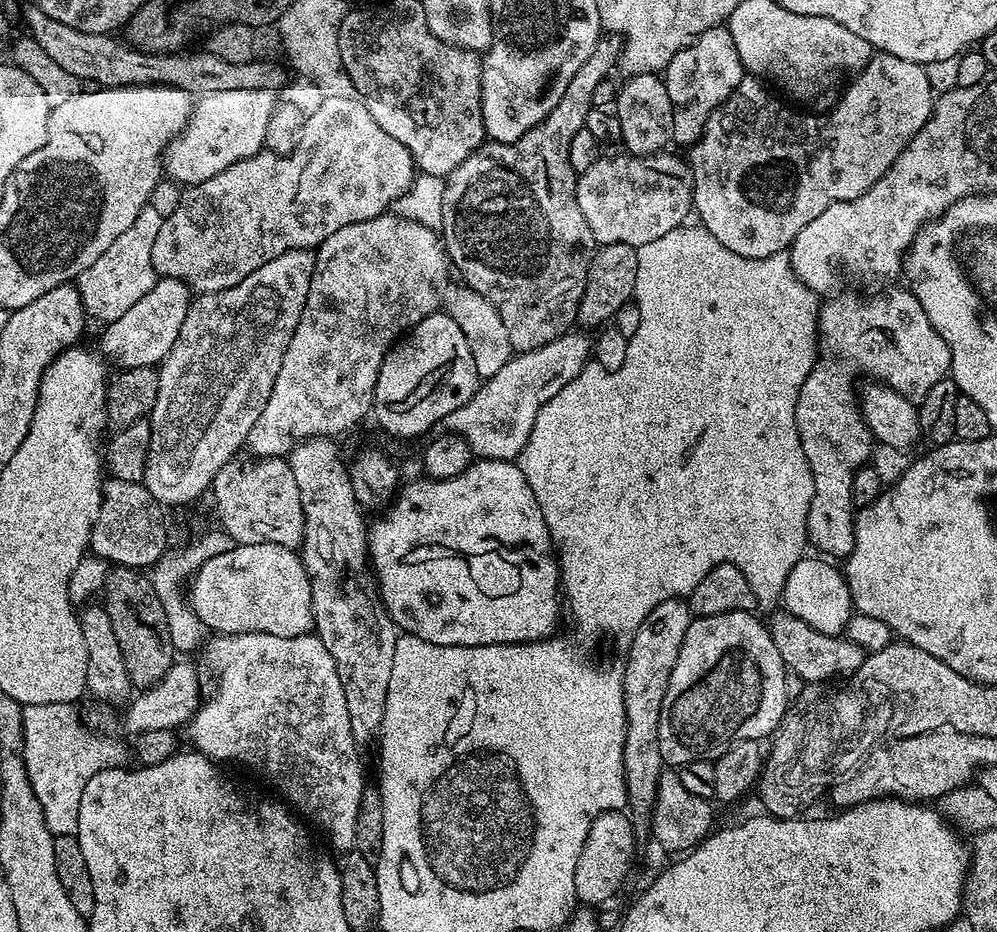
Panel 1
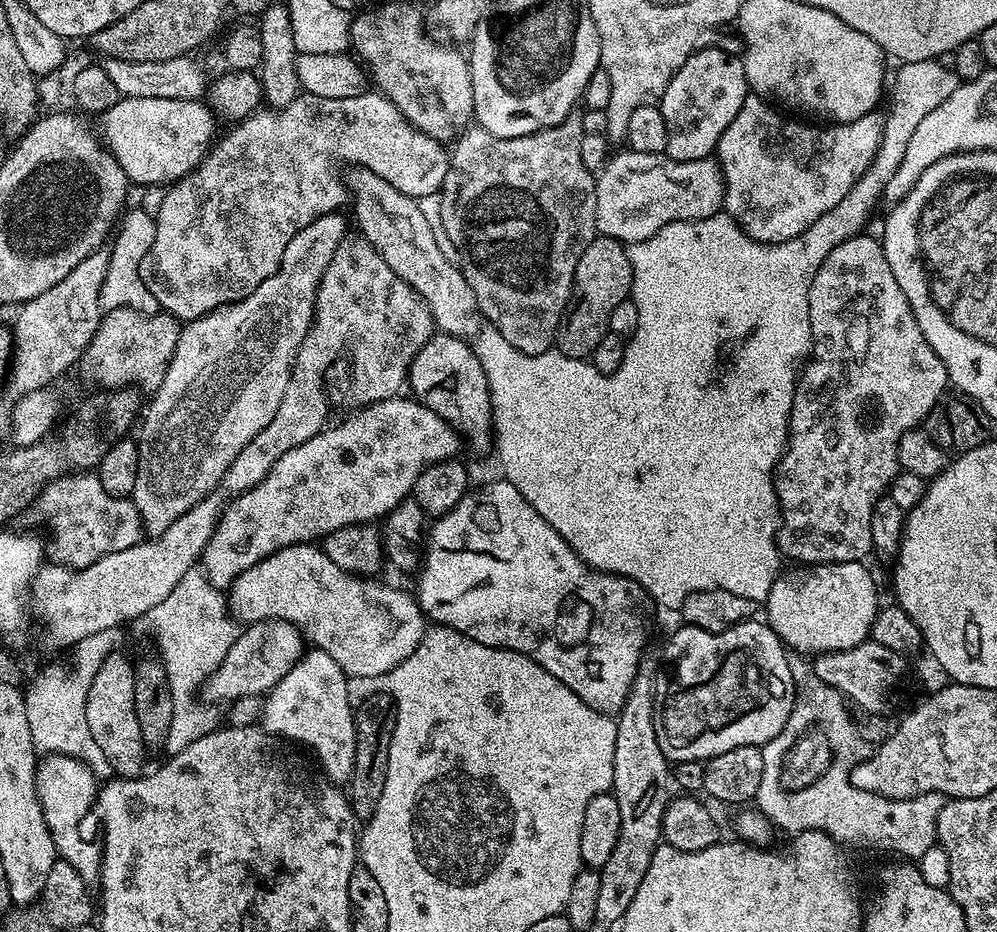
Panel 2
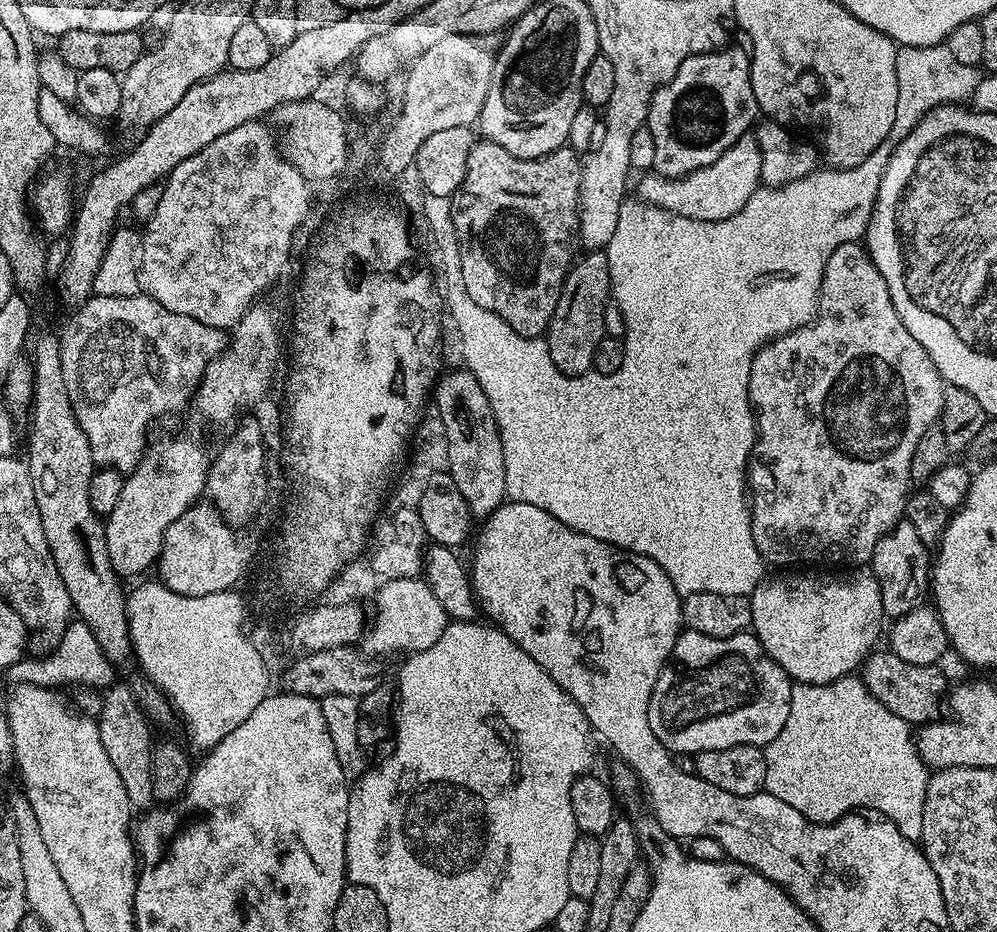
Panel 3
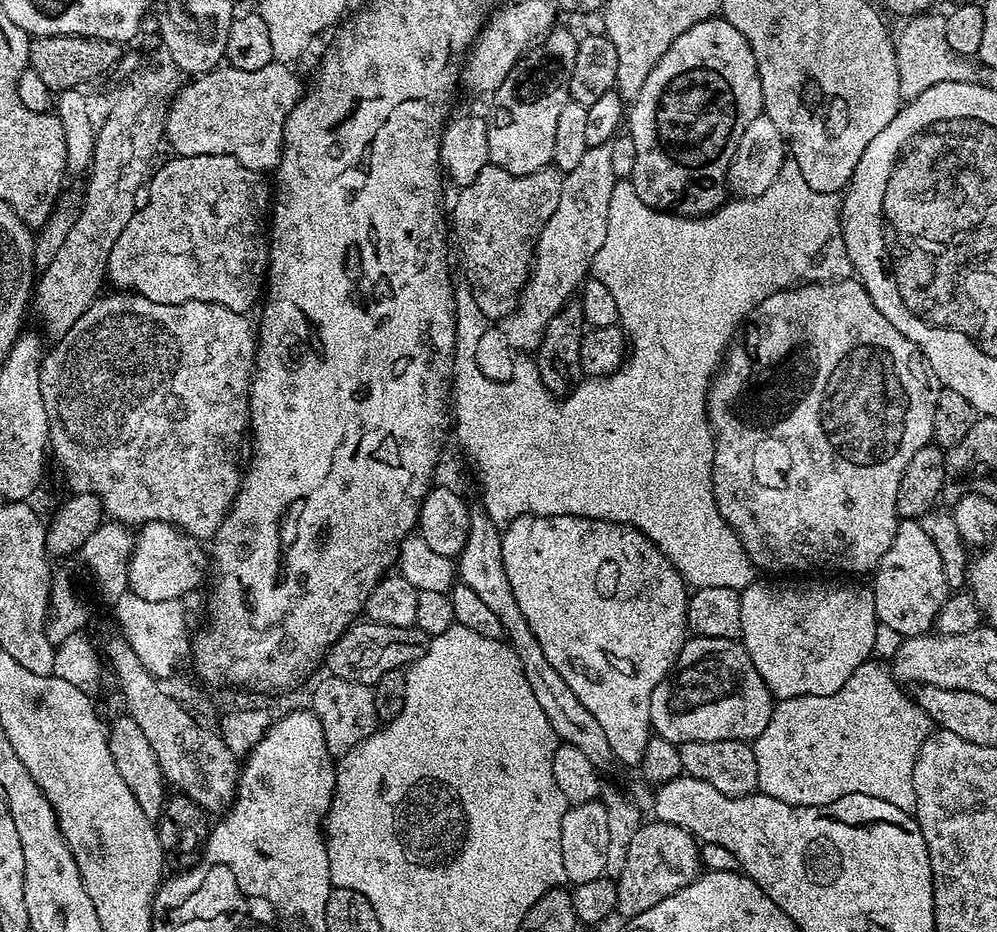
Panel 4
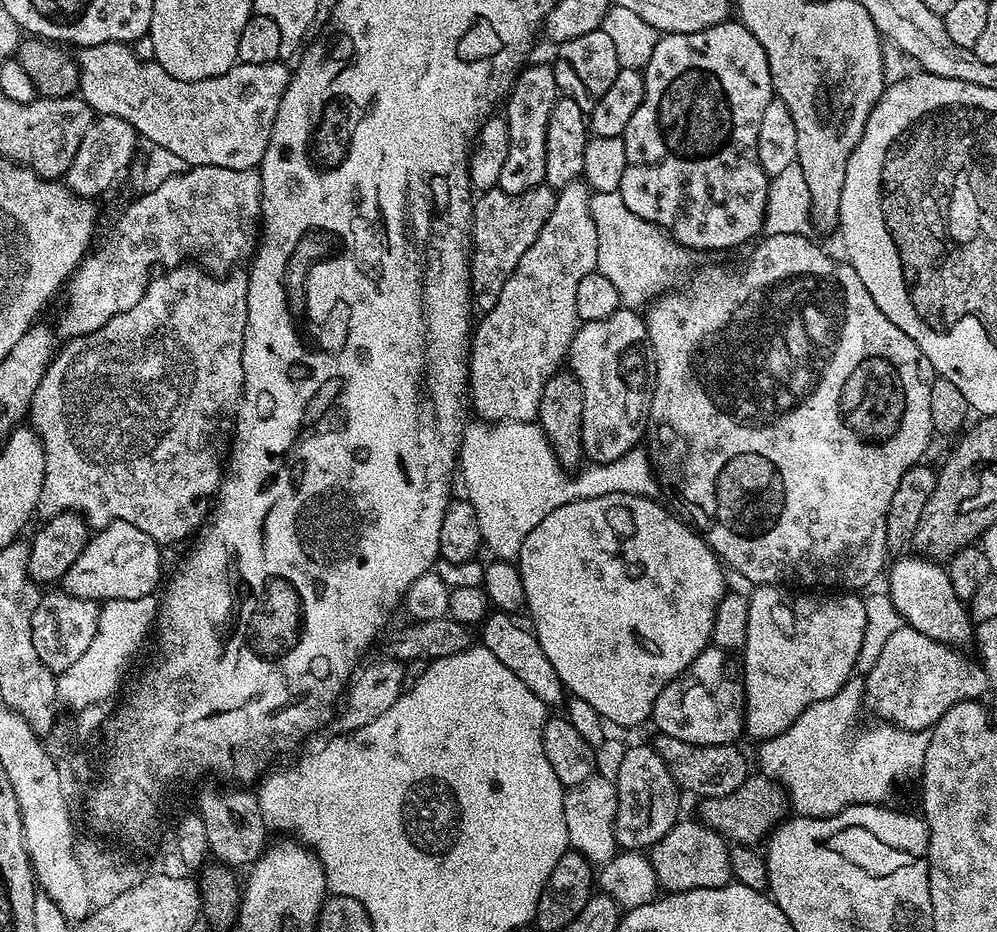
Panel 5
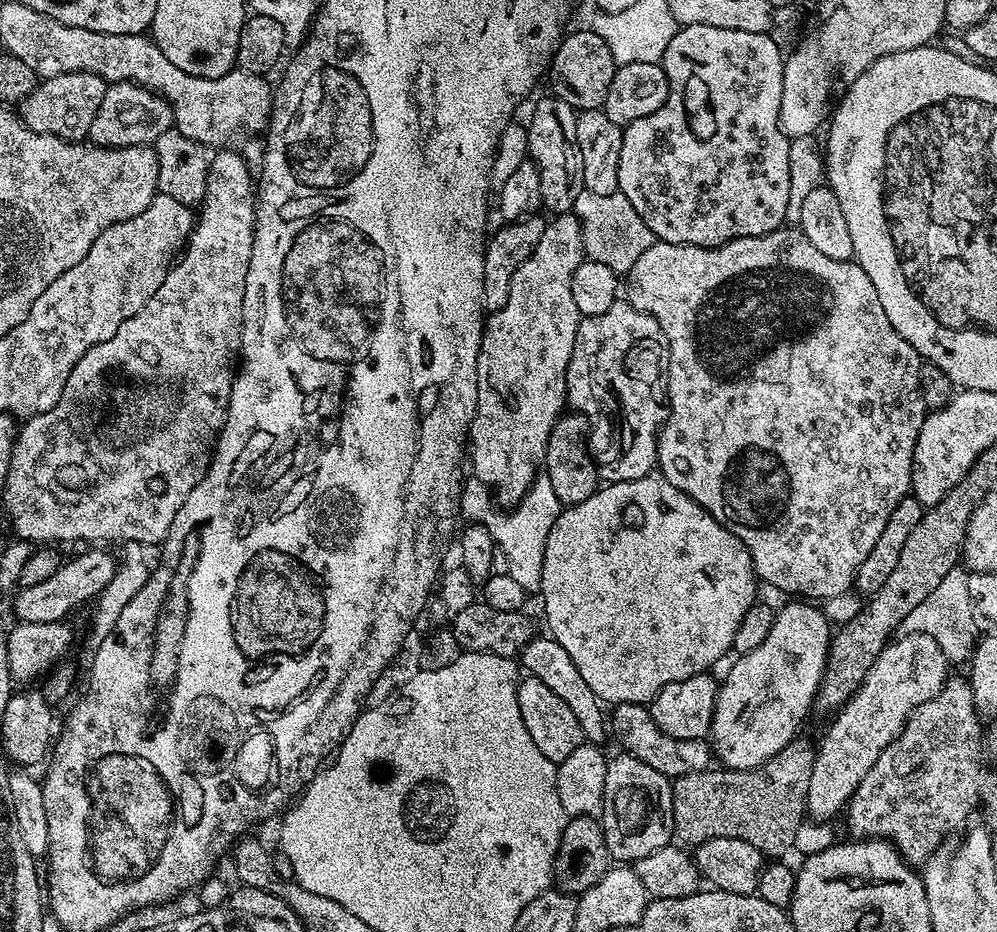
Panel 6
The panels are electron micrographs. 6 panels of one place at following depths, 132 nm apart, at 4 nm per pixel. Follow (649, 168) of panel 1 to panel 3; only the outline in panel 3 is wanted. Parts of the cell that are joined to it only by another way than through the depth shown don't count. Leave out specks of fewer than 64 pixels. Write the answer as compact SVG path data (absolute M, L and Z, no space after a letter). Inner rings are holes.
M745 134L734 142L710 166L702 166L689 176L657 176L644 174L637 186L635 195L643 203L653 204L664 210L682 214L695 220L718 222L722 218L730 218L750 202L750 198L761 187L762 150L758 146L755 135Z

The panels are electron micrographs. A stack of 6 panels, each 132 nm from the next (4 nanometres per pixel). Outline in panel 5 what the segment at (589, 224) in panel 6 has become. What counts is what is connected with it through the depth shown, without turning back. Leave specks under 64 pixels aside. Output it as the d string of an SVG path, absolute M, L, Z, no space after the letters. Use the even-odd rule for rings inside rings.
M592 192L590 195L590 212L594 214L594 226L598 226L598 262L596 271L606 274L606 279L618 289L621 305L625 308L640 310L669 287L679 272L688 268L689 249L684 248L663 228L638 218L630 206L622 202L619 192Z

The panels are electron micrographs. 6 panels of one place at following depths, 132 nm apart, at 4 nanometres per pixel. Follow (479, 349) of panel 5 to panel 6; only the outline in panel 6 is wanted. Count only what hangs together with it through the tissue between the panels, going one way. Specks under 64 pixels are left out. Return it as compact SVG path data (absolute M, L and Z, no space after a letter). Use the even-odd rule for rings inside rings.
M556 214L545 223L542 238L538 238L538 246L534 246L534 254L514 270L514 278L510 278L510 295L506 298L506 306L502 310L491 313L484 321L484 332L480 336L480 349L476 359L476 409L472 415L472 425L468 427L466 437L466 456L472 459L472 472L477 481L487 488L494 497L495 503L501 509L511 509L524 495L528 488L536 481L538 469L541 467L546 450L546 442L550 438L550 430L554 430L566 408L568 387L566 386L566 370L570 366L570 354L574 354L574 338L578 334L578 326L582 319L578 306L574 306L574 296L570 294L570 278L574 278L574 270L578 270L580 263L586 259L580 219L574 214Z

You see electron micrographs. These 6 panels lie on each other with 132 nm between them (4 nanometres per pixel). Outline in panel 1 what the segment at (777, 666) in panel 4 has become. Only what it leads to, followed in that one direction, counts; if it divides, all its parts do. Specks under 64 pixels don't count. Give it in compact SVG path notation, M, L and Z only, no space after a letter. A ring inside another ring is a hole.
M812 554L805 555L803 560L797 562L794 570L790 570L790 578L786 578L782 608L783 611L794 614L794 618L802 618L806 626L822 634L840 636L854 614L854 605L847 578L839 567L835 568L832 564L835 563Z

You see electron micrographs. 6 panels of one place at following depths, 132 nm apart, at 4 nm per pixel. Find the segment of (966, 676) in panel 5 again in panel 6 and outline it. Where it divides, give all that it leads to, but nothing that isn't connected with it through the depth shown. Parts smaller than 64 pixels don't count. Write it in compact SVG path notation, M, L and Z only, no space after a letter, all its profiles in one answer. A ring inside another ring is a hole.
M908 632L904 637L893 639L884 645L878 654L874 666L870 666L870 674L860 684L859 690L852 695L847 704L835 713L832 725L824 736L824 741L816 748L816 761L810 774L808 787L808 803L806 812L813 821L828 822L831 816L836 816L845 811L846 805L852 799L854 790L866 778L866 770L878 762L878 754L894 742L894 738L906 726L910 714L922 702L934 698L942 690L942 686L950 678L950 661L942 654L939 646L929 636L921 632Z

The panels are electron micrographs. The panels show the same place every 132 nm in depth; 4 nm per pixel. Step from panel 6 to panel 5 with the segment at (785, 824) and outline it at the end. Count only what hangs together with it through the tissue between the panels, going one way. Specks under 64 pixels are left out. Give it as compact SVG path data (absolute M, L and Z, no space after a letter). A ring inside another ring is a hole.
M752 774L734 794L722 798L701 799L699 819L720 833L725 840L740 846L756 846L767 841L771 831L789 815L788 793L770 776Z

